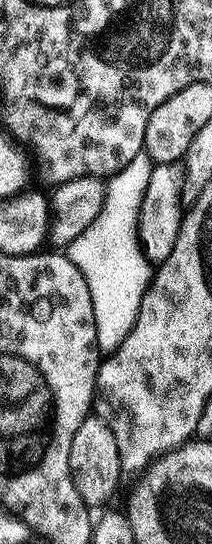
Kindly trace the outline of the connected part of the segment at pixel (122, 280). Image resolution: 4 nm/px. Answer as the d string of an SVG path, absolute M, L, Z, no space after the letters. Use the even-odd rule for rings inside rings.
M138 156L120 174L108 179L105 207L99 216L95 216L91 228L87 228L83 236L67 247L68 258L75 268L79 268L79 272L83 272L83 280L87 280L95 312L97 349L105 356L114 355L131 332L139 316L141 298L151 281L151 263L145 256L139 237L141 207L145 205L151 190L148 165L150 163L144 157Z

